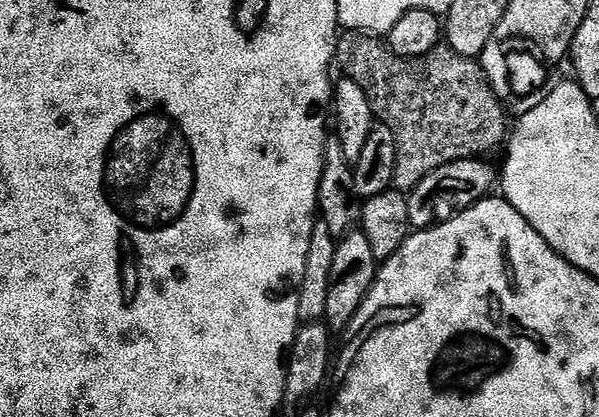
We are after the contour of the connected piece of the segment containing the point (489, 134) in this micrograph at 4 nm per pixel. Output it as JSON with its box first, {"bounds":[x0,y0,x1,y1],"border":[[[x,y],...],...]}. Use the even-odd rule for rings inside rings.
{"bounds":[337,33,509,193],"border":[[[343,33],[337,40],[337,67],[348,79],[357,81],[369,97],[376,120],[393,129],[393,141],[397,141],[397,169],[394,190],[410,193],[429,173],[462,159],[478,159],[486,151],[504,146],[509,135],[507,115],[499,104],[500,96],[491,87],[482,62],[466,59],[446,45],[434,47],[425,57],[397,57],[386,42],[376,36],[362,33]]]}

